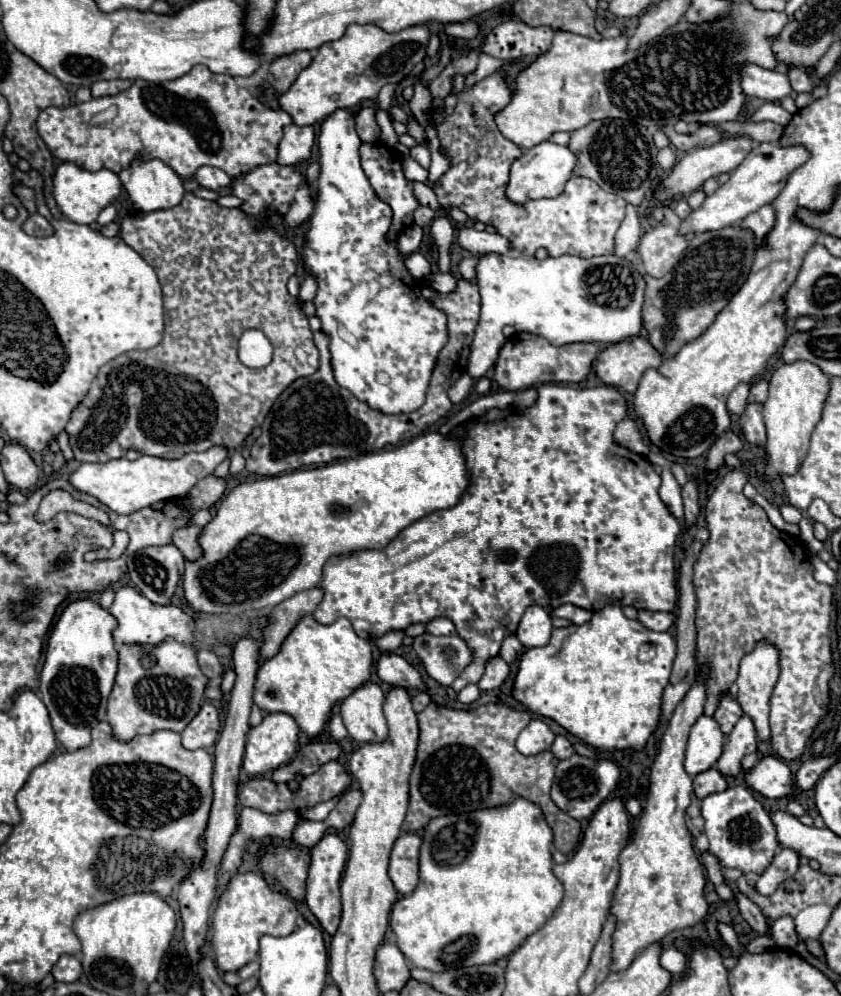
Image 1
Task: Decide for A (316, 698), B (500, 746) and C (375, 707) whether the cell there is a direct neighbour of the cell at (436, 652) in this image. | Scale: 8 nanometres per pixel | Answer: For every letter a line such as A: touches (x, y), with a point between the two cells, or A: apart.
A: apart
B: apart
C: apart

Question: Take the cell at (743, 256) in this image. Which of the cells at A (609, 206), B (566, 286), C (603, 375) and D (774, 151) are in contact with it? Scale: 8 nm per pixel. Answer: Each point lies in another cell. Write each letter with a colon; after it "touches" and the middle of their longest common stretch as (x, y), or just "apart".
A: apart
B: touches (643, 302)
C: touches (652, 346)
D: touches (715, 229)

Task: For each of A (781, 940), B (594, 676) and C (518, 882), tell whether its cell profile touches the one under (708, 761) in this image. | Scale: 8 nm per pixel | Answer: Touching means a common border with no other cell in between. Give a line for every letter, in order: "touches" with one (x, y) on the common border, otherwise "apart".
A: apart
B: apart
C: apart

